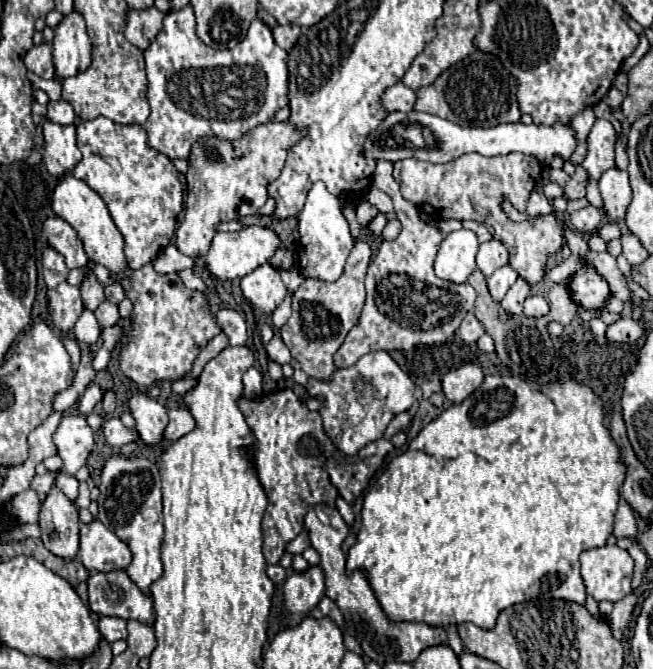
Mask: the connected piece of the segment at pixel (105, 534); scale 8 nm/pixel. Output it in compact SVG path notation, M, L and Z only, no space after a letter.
M92 520L80 526L80 562L90 572L112 572L124 570L130 560L130 548L120 542L102 522Z

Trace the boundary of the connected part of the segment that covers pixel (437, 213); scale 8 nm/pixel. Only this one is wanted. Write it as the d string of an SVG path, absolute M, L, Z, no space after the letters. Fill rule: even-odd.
M464 154L450 164L432 164L418 158L404 158L394 162L394 180L402 188L402 196L416 204L416 208L434 220L476 220L484 224L490 234L500 240L510 252L510 266L530 286L536 286L548 268L548 260L562 248L564 230L554 214L530 222L512 222L500 208L500 198L508 196L518 212L524 212L526 200L540 178L542 164L538 158L526 154L508 154L486 158L480 154Z

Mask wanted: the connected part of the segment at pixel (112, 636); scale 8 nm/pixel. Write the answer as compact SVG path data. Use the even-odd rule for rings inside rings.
M102 616L98 622L100 632L106 636L108 642L116 642L116 640L126 640L128 638L128 630L126 630L126 620L122 618L108 618Z

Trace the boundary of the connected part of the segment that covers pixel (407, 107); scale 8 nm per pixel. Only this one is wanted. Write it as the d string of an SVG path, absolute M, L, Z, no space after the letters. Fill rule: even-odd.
M398 82L382 94L382 104L390 112L394 112L394 110L410 112L416 104L416 92L412 88L408 88L404 82Z

